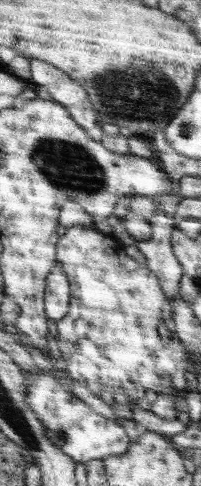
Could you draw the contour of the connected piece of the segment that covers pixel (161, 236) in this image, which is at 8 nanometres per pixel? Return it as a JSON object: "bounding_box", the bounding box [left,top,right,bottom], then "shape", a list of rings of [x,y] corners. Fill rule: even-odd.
{"bounding_box":[137,209,182,303],"shape":[[[156,209],[149,221],[152,236],[147,241],[138,241],[137,247],[146,259],[145,265],[159,277],[161,289],[170,303],[180,297],[182,267],[172,252],[171,236],[174,230],[174,216]]]}

